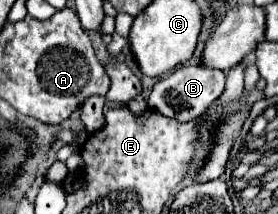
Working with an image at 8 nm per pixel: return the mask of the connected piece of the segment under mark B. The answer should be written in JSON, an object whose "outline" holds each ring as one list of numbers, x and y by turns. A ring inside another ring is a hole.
{"outline":[[183,65,175,69,171,75,163,77,161,81,155,83,151,95,149,95,149,107,159,111,165,117,173,117,181,123,191,121,207,111,207,107,221,97,225,89,225,73,217,69,207,69,201,65]]}

